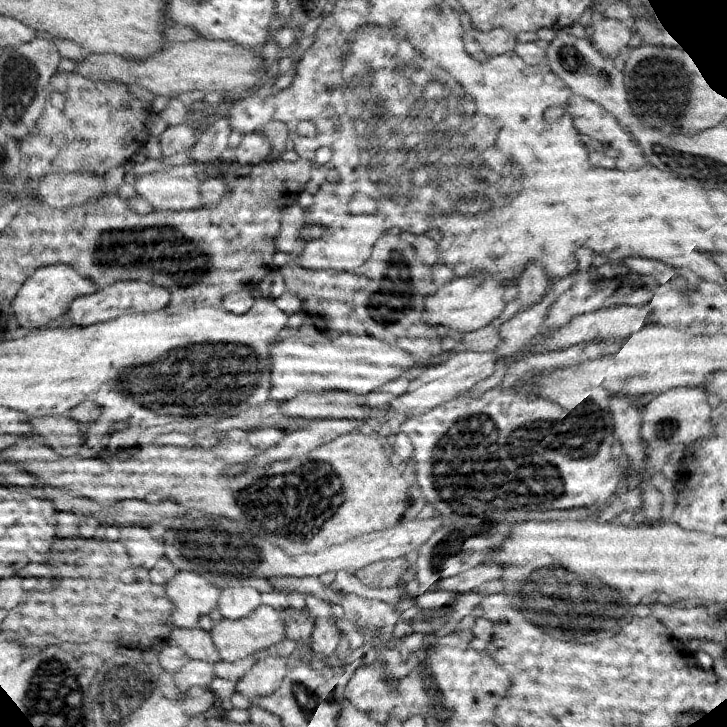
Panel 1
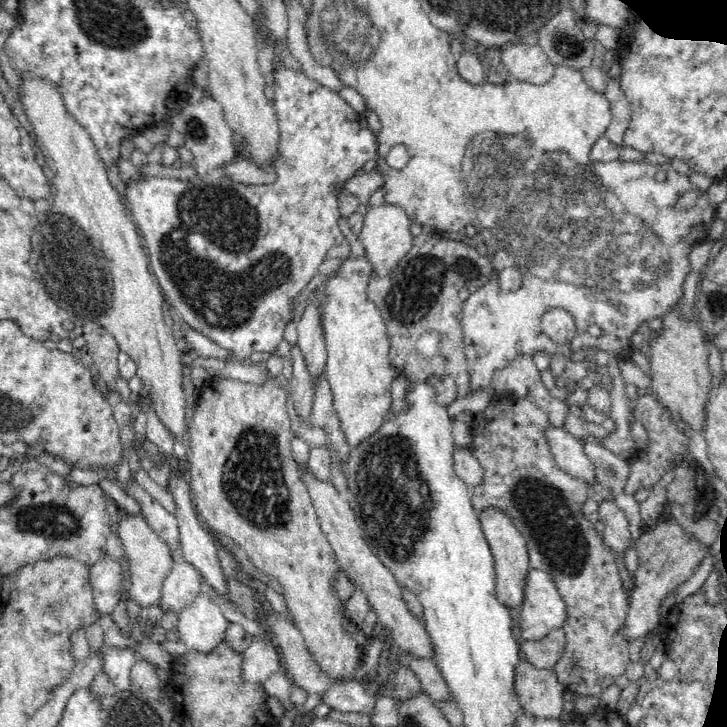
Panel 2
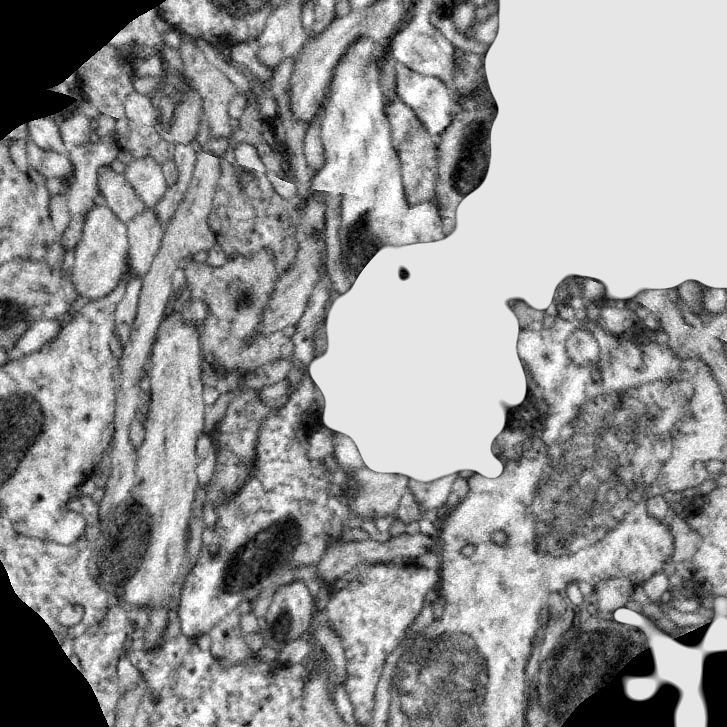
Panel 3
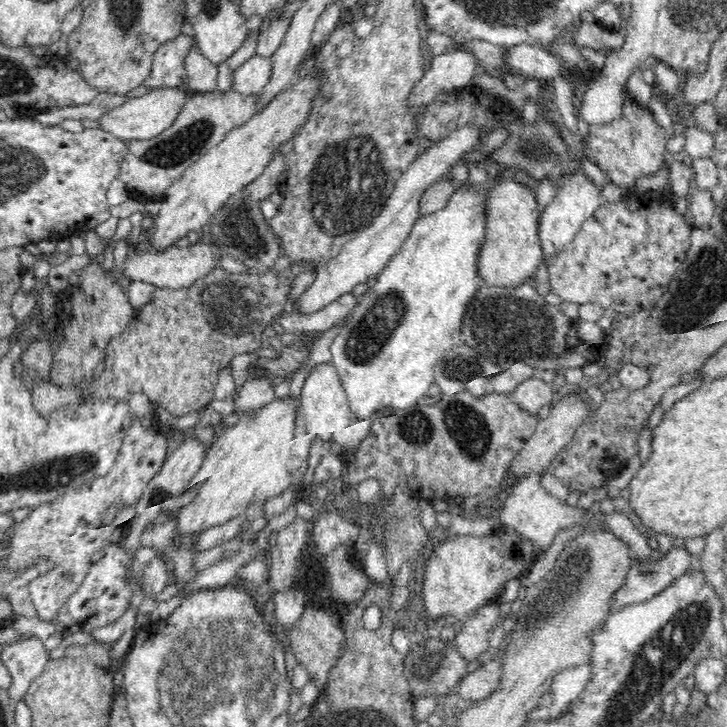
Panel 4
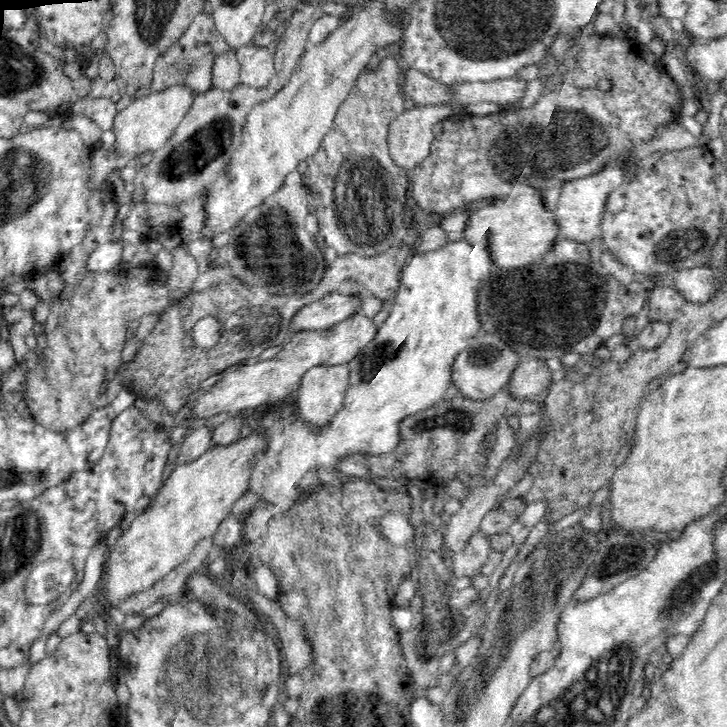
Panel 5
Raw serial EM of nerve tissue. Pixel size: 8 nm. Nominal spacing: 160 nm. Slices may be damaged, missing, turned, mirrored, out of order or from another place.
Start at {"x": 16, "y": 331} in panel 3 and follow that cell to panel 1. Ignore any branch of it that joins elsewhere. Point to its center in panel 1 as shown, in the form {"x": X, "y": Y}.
{"x": 304, "y": 702}

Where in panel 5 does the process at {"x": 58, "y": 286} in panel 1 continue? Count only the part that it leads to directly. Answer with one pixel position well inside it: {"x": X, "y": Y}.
{"x": 582, "y": 203}

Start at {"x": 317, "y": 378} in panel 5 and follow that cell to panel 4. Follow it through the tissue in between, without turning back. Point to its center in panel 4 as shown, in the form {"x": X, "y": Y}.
{"x": 325, "y": 406}

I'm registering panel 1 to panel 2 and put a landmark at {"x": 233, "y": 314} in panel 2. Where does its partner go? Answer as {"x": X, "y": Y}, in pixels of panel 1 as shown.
{"x": 447, "y": 475}

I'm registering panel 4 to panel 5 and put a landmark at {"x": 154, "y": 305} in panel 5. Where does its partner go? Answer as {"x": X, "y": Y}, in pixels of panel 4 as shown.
{"x": 145, "y": 272}

